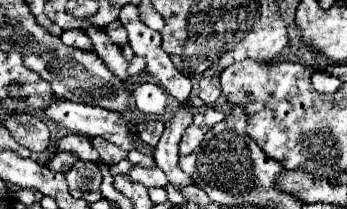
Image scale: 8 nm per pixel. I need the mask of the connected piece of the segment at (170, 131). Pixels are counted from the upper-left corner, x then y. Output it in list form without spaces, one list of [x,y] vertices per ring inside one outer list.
[[[181,109],[175,113],[175,117],[165,123],[165,131],[155,147],[155,163],[157,167],[161,167],[169,179],[169,183],[173,183],[175,187],[185,187],[185,185],[191,185],[191,177],[185,175],[181,169],[179,169],[179,139],[181,135],[185,133],[185,129],[191,125],[193,121],[193,115],[189,113],[189,109]]]

